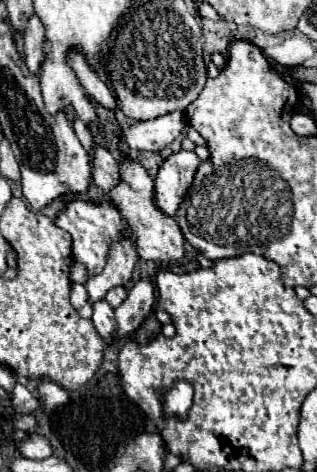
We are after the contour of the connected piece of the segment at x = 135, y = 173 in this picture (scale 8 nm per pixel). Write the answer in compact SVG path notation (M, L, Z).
M131 159L121 161L121 183L111 189L111 199L123 213L123 217L131 219L131 227L135 229L135 243L137 243L137 253L141 259L151 259L151 261L173 261L181 259L185 255L185 239L183 233L175 221L175 217L165 215L161 209L155 205L155 187L147 171Z

